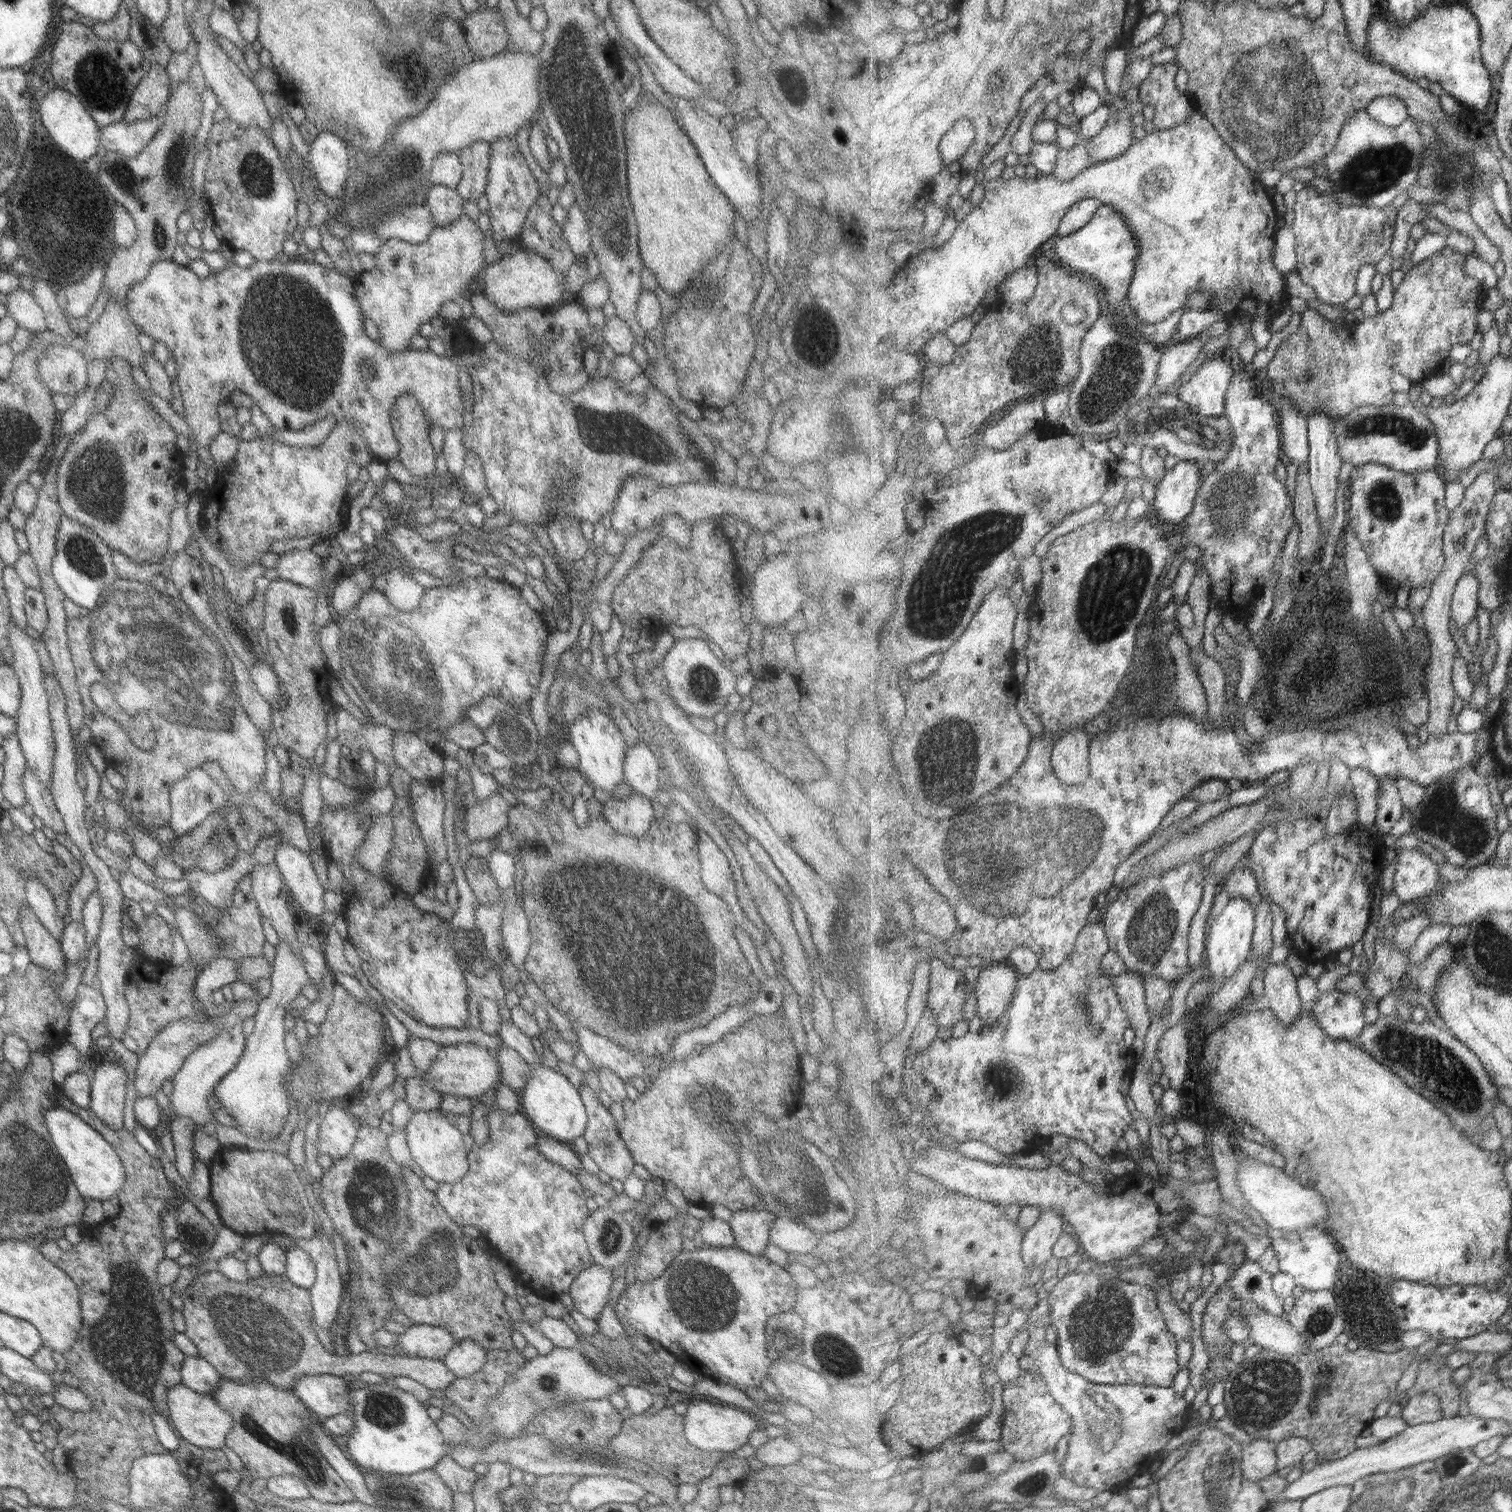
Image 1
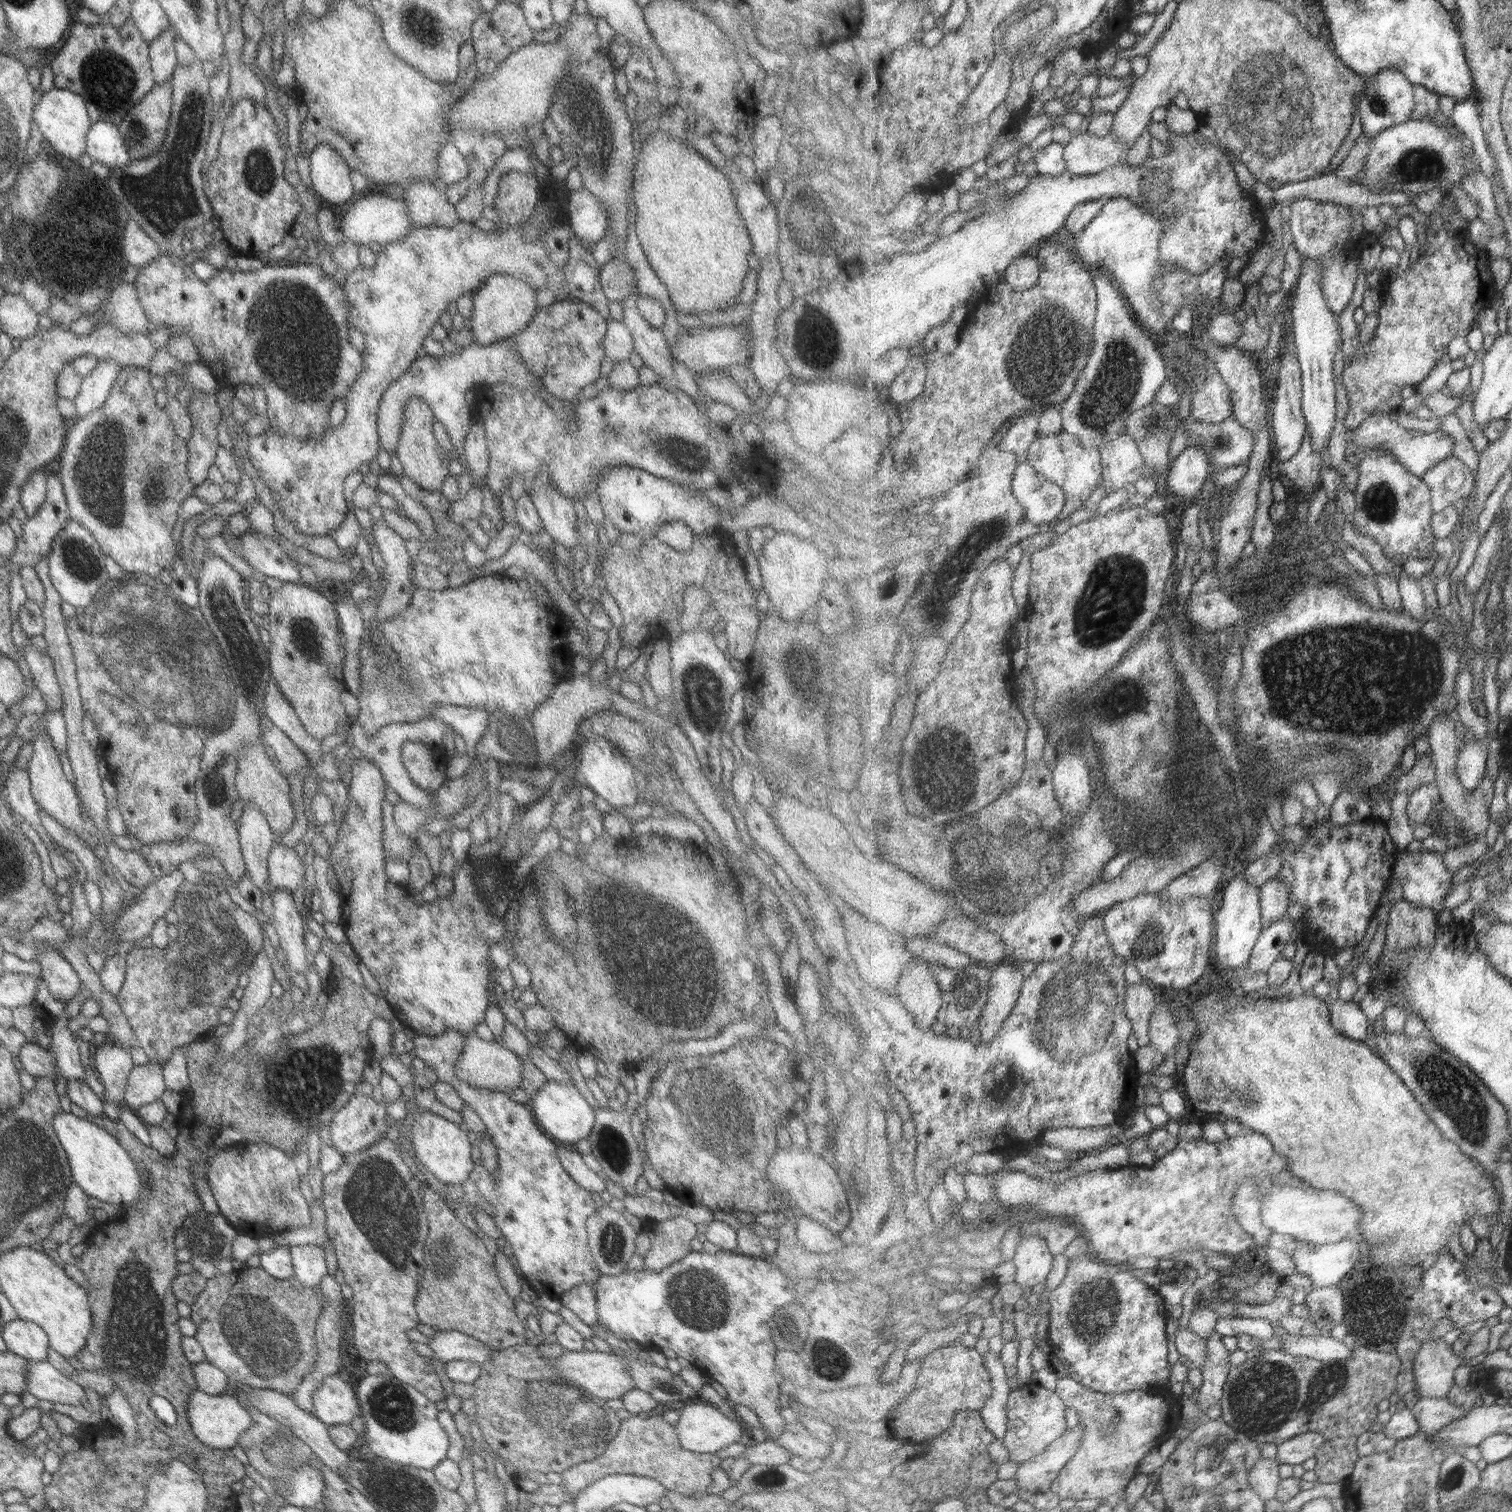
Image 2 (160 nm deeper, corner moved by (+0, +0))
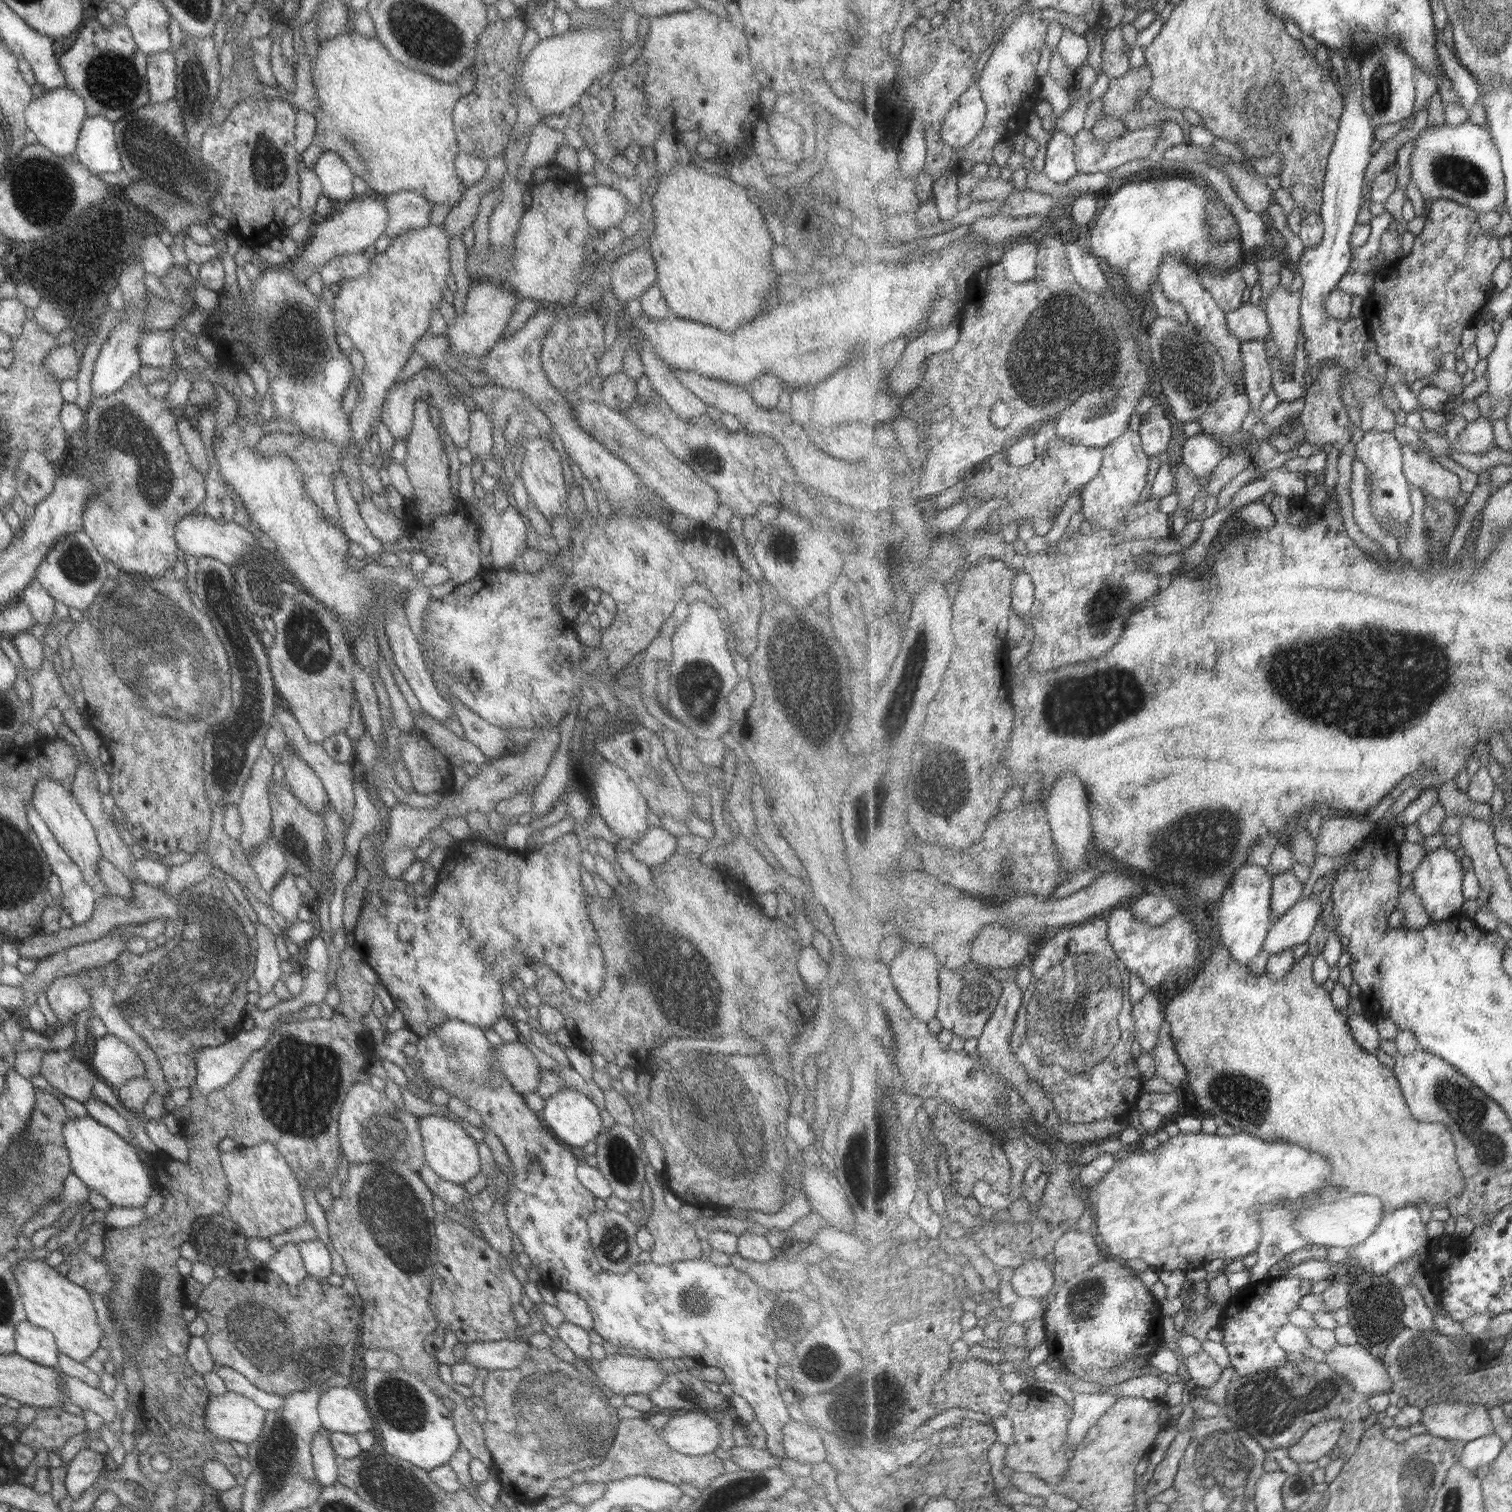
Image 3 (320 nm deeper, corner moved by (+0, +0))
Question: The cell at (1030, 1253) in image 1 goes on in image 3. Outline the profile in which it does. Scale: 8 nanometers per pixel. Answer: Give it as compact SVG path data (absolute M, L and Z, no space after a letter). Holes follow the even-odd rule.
M1039 1256L1025 1259L1010 1282L1019 1297L1032 1296L1043 1301L1056 1283L1052 1259Z

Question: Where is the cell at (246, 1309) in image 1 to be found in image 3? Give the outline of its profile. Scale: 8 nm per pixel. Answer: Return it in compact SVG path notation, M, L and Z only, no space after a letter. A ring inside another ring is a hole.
M233 1266L224 1277L215 1277L205 1285L190 1305L196 1310L196 1316L206 1322L206 1331L201 1337L208 1344L214 1366L235 1370L259 1391L286 1397L293 1392L303 1392L311 1385L319 1385L320 1393L325 1393L332 1388L333 1374L349 1376L349 1356L353 1364L353 1350L356 1350L355 1342L360 1335L362 1320L350 1295L341 1287L325 1282L321 1284L318 1279L309 1276L291 1287L275 1274L267 1284L259 1281L255 1269L243 1271Z

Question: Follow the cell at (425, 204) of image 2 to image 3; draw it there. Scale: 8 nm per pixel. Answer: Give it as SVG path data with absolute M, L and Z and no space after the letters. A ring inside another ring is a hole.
M405 190L381 196L381 199L385 204L385 211L387 211L383 236L391 239L395 238L399 233L428 225L429 218L431 218L431 206L422 196Z

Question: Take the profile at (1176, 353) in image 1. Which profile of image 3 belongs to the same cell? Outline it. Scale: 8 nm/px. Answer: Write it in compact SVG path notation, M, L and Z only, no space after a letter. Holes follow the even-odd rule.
M1243 304L1237 310L1227 313L1227 326L1241 342L1256 340L1261 343L1272 334L1273 328L1267 313L1265 306Z

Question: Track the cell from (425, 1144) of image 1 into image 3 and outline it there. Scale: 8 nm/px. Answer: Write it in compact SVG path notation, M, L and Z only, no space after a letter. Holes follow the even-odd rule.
M425 1115L418 1119L418 1131L420 1132L425 1164L441 1180L463 1185L480 1171L476 1142L455 1121L442 1116Z

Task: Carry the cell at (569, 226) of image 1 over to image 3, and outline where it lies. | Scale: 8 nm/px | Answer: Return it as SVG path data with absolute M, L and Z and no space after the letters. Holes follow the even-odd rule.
M597 181L591 187L583 187L586 196L583 218L589 226L605 232L608 228L617 227L625 217L628 200L618 190L609 186L608 182Z

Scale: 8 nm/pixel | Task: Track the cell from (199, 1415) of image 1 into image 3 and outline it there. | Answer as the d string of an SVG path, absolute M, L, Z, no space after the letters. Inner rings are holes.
M225 1392L220 1396L210 1396L207 1399L205 1413L203 1413L203 1424L205 1424L205 1430L209 1434L213 1434L213 1438L219 1438L225 1442L233 1440L247 1446L261 1433L265 1414L266 1412L257 1408L249 1398Z

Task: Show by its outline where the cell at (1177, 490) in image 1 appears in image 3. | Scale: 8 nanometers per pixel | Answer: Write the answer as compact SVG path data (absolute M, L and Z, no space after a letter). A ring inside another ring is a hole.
M1204 432L1188 438L1182 451L1185 466L1200 480L1211 476L1227 453L1218 437Z

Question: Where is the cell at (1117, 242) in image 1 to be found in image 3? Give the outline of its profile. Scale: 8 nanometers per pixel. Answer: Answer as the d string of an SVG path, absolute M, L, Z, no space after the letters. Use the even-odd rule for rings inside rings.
M1157 174L1151 180L1142 179L1139 182L1133 182L1131 179L1127 179L1126 181L1123 181L1118 189L1113 189L1106 193L1102 198L1103 204L1101 210L1094 223L1090 226L1090 241L1088 244L1090 251L1093 252L1097 258L1102 260L1108 268L1111 268L1111 271L1123 275L1125 277L1124 282L1127 284L1127 288L1129 288L1127 291L1130 291L1130 293L1136 296L1139 294L1143 300L1145 300L1145 291L1149 294L1150 299L1151 286L1153 286L1153 283L1157 284L1161 263L1167 255L1179 255L1184 258L1184 261L1187 261L1191 266L1199 271L1203 267L1219 269L1222 271L1234 269L1246 259L1245 252L1242 248L1242 241L1236 241L1235 239L1231 239L1230 241L1216 241L1215 239L1212 239L1212 232L1206 220L1206 198L1208 197L1206 189L1207 186L1204 183L1197 184L1197 180L1195 178L1188 179L1174 175L1161 176Z

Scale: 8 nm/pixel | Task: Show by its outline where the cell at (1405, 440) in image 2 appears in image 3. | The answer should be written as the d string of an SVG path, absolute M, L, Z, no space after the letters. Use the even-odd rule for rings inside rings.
M1479 417L1470 422L1463 435L1457 441L1449 444L1447 456L1453 452L1463 452L1465 454L1484 454L1491 450L1492 444L1495 444L1495 432L1489 424L1487 418Z

